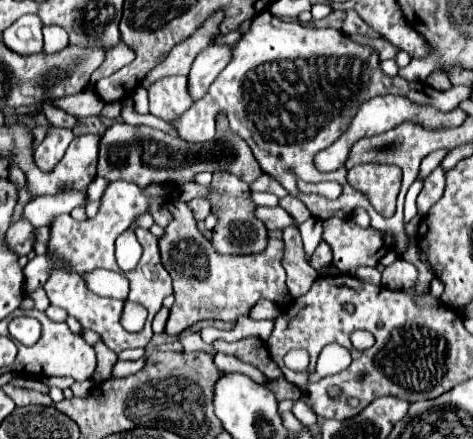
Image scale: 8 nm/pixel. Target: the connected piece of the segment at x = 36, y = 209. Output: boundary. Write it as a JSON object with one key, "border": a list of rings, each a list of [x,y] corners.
{"border":[[[66,192],[56,196],[36,196],[32,198],[22,212],[22,218],[32,226],[48,226],[56,214],[72,212],[76,206],[86,204],[86,192]]]}

